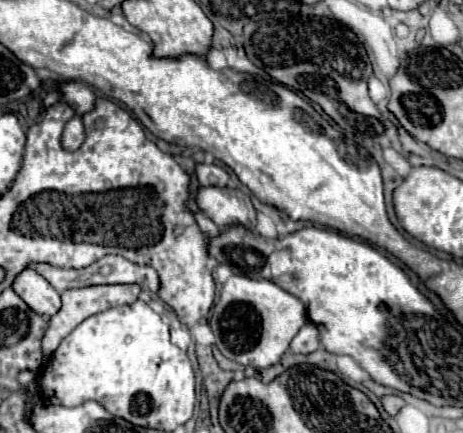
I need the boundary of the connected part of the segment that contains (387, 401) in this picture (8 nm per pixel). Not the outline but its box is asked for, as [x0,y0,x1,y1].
[382,395,404,415]

